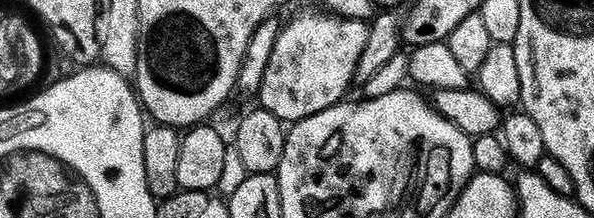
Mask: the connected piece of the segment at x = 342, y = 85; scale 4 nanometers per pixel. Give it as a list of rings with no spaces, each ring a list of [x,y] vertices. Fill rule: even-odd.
[[[358,20],[355,25],[330,25],[330,29],[290,29],[283,24],[272,47],[268,67],[264,67],[264,79],[256,94],[257,104],[272,111],[272,115],[276,115],[284,123],[299,121],[339,104],[347,96],[346,88],[354,81],[354,69],[358,66],[360,53],[364,51],[367,28],[365,20]],[[326,53],[330,53],[330,65],[322,61]]]

